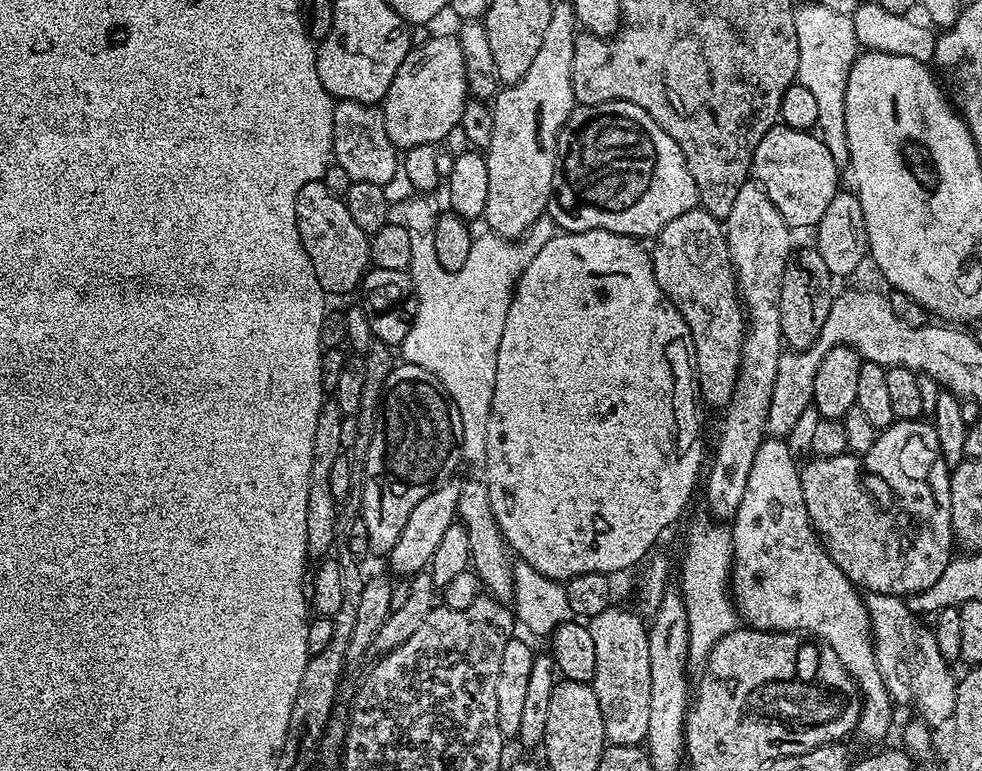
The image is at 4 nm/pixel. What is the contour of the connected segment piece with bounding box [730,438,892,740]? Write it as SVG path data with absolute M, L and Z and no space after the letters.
M768 438L761 443L758 454L754 454L754 466L750 466L746 494L742 494L742 502L730 521L730 596L745 625L766 632L811 634L817 641L829 644L834 654L838 654L838 662L842 662L844 669L854 678L860 692L862 707L855 735L864 740L880 740L892 728L892 696L888 693L888 684L884 681L883 674L880 673L871 614L865 597L855 584L848 581L846 574L838 570L834 558L830 558L830 554L824 549L824 543L806 510L806 498L802 498L800 468L784 443L780 438Z

